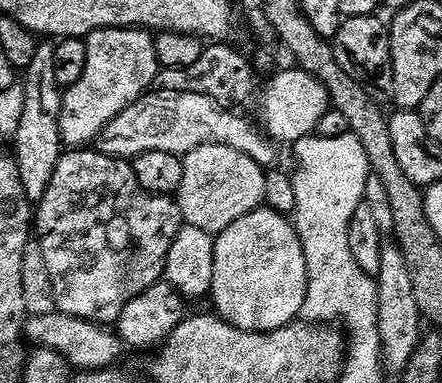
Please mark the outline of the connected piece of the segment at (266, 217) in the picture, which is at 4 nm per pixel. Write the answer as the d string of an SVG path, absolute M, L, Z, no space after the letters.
M268 208L252 210L247 216L235 220L231 228L216 235L215 276L211 302L214 302L216 313L235 328L267 334L298 321L307 288L311 285L309 265L303 252L301 237L297 234L296 225L286 215Z

